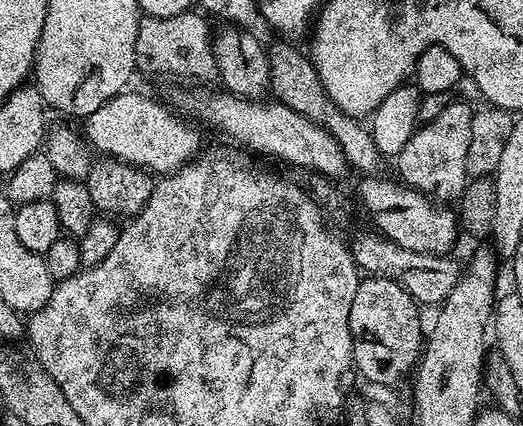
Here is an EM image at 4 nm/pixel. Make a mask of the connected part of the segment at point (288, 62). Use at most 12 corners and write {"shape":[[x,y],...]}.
{"shape":[[270,49],[273,100],[322,125],[349,166],[370,175],[380,160],[371,130],[341,113],[305,52]]}

